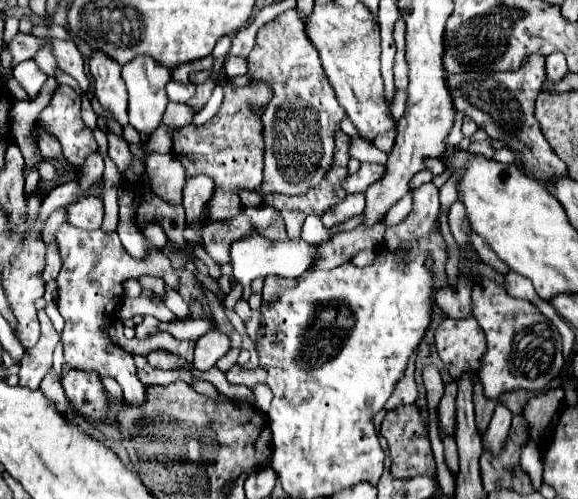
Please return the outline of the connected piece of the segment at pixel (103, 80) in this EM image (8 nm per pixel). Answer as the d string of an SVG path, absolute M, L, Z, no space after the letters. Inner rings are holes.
M92 52L92 58L88 62L90 74L96 80L96 98L98 102L110 110L116 120L126 126L128 124L128 96L124 88L124 80L120 76L120 64L106 56L104 52Z

